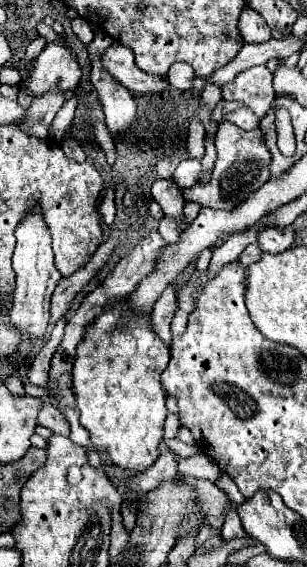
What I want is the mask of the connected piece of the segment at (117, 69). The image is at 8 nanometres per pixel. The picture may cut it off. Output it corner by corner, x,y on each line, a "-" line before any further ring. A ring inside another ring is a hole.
114,41
102,53
100,63
132,95
150,95
150,93
162,93
168,89
168,81
164,77
150,75
138,69
134,63
132,49
126,45
120,45
118,41

